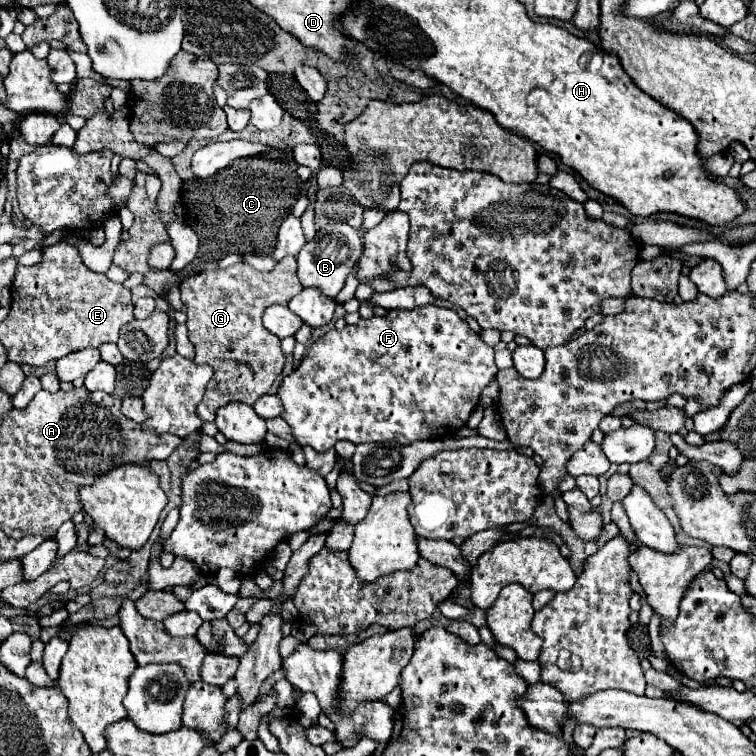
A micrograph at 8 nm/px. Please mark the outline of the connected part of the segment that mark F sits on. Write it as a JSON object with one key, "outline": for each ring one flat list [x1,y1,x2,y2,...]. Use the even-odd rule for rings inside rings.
{"outline":[[433,304,411,310,389,310,383,318,359,320,355,326,329,330,315,340,299,368,285,376,279,386,277,394,285,406,281,418,291,426,291,434,299,446,311,446,317,452,327,452,339,440,353,444,387,440,413,444,417,440,449,438,467,424,479,404,481,390,495,380,497,366,493,354,495,350,483,344,479,334,471,332,455,310]]}

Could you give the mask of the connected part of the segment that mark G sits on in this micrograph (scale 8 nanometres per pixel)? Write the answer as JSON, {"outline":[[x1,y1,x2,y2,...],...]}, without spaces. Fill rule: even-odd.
{"outline":[[287,256,271,272,259,272,241,262,223,270,205,270,181,282,181,300,187,306,185,324,189,340,195,346,193,360,213,368,213,378,197,406,201,420,215,420,217,410,229,402,253,406,271,390,275,378,283,370,285,356,281,352,281,340,263,328,261,316,263,308,271,304,287,304,303,290,295,272,297,260]]}

